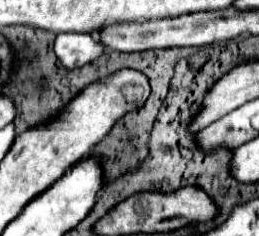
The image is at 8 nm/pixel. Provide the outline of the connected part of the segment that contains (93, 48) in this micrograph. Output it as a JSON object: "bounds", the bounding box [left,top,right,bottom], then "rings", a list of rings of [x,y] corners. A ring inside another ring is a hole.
{"bounds":[54,33,104,69],"rings":[[[62,33],[56,37],[54,51],[64,69],[78,69],[100,57],[104,47],[90,33]]]}

